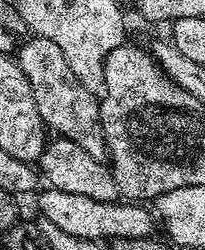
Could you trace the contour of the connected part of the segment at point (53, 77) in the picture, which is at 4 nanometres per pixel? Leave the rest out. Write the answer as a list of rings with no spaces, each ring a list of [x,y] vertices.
[[[33,36],[18,45],[17,63],[25,74],[44,125],[62,139],[76,140],[85,151],[95,154],[104,147],[99,127],[99,100],[79,84],[57,42]]]

